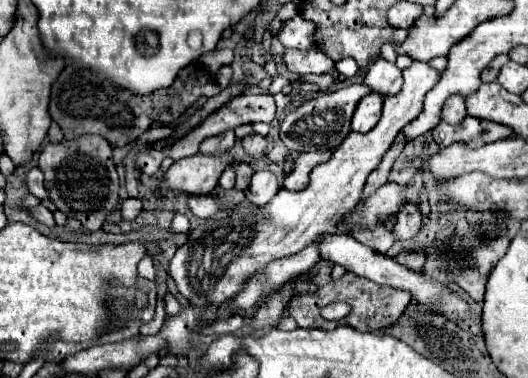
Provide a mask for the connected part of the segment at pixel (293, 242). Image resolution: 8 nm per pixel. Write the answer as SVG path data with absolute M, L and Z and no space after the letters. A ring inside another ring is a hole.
M412 60L412 66L402 74L404 84L400 94L384 96L380 122L370 132L350 132L348 138L344 138L344 142L332 152L332 158L312 170L310 184L304 190L288 192L282 188L268 206L252 206L252 202L244 198L236 204L232 214L204 220L188 234L188 242L176 250L168 274L174 278L180 294L188 298L190 304L202 306L206 300L218 306L226 302L236 296L240 286L268 262L296 254L320 234L336 230L336 220L358 204L368 174L378 168L396 134L420 114L426 92L432 90L440 78L438 70L420 60Z

